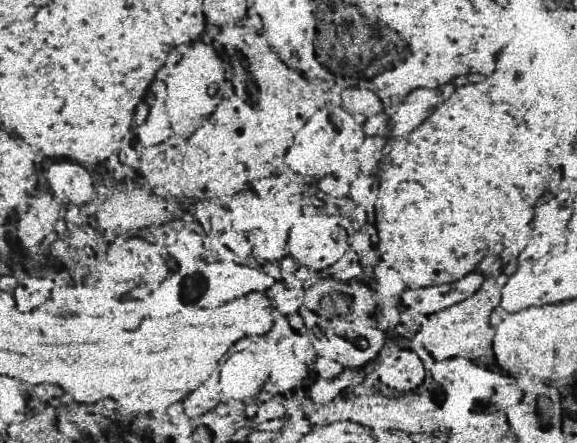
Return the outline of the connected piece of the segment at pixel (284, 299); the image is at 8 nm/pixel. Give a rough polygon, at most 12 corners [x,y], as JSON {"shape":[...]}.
{"shape":[[283,287],[273,295],[281,313],[299,311],[303,291]]}

